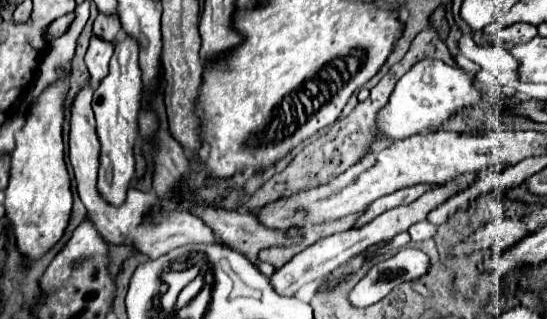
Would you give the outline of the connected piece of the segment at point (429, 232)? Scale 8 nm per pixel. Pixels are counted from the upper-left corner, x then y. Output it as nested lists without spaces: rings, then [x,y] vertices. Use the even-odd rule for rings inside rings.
[[[418,222],[418,224],[414,224],[412,228],[408,228],[408,232],[410,232],[412,240],[418,242],[418,240],[434,238],[434,236],[436,236],[436,226],[432,226],[432,224],[428,224],[428,222]]]

